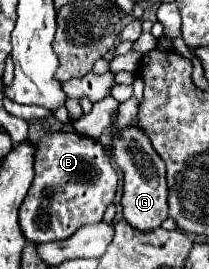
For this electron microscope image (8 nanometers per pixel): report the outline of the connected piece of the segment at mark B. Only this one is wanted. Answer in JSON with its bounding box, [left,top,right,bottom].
[19,130,117,244]

